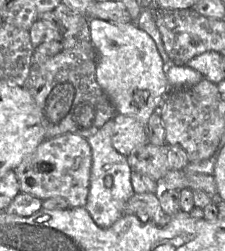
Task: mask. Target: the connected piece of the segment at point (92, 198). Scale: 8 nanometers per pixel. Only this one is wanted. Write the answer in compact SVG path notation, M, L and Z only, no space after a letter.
M114 119L109 120L96 134L87 139L91 147L92 167L90 174L89 193L84 206L92 219L101 228L108 228L124 214L127 201L135 194L131 185L132 170L127 158L112 146L111 136Z

